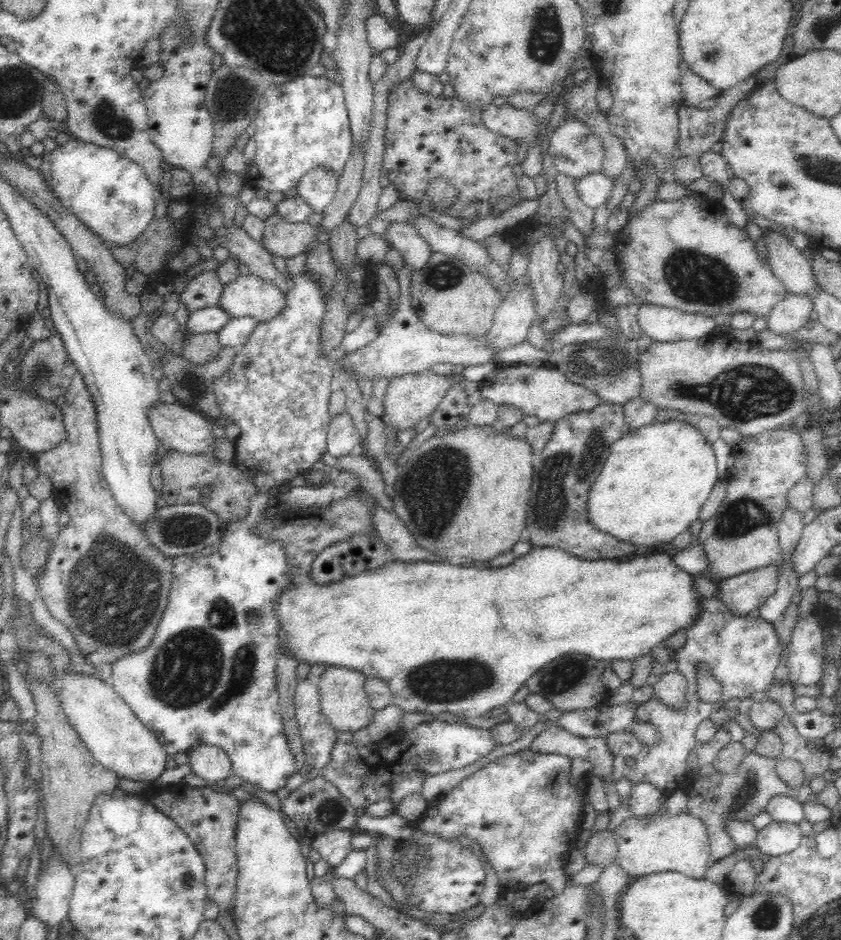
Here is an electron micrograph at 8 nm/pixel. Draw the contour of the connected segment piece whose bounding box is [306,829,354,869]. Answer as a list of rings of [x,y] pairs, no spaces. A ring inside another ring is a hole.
[[[349,829],[318,834],[314,838],[307,839],[306,844],[311,849],[316,849],[321,860],[326,861],[328,866],[334,869],[344,861],[351,850],[354,850]]]

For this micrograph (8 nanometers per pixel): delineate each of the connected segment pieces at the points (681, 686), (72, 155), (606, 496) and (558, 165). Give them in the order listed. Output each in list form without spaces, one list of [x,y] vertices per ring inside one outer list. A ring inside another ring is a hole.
[[[674,671],[663,673],[658,682],[653,686],[654,698],[674,711],[685,709],[687,702],[685,696],[687,691],[687,680],[680,672]]]
[[[71,137],[68,142],[43,155],[39,171],[52,187],[61,206],[75,214],[107,245],[128,244],[155,216],[155,186],[144,169],[110,148]]]
[[[654,422],[626,433],[611,444],[611,453],[594,484],[588,490],[586,511],[594,529],[614,538],[646,549],[670,544],[679,534],[698,520],[700,509],[716,482],[716,457],[712,445],[695,425],[684,422]]]
[[[577,119],[552,136],[548,152],[557,172],[574,180],[600,173],[605,153],[594,131]]]

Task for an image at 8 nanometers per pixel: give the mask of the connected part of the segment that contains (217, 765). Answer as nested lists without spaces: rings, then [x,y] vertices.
[[[200,745],[188,753],[191,772],[208,783],[224,781],[231,775],[231,763],[222,748]]]

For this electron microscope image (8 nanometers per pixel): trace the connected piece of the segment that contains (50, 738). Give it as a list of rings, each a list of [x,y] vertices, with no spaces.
[[[28,679],[30,690],[36,702],[37,715],[33,723],[35,732],[42,739],[42,755],[40,767],[42,770],[41,788],[44,792],[43,808],[46,814],[46,831],[52,850],[62,857],[68,868],[79,864],[80,840],[84,824],[87,822],[94,802],[98,796],[113,796],[118,786],[119,778],[116,772],[101,766],[92,754],[85,748],[82,739],[70,725],[56,693],[42,679]]]

